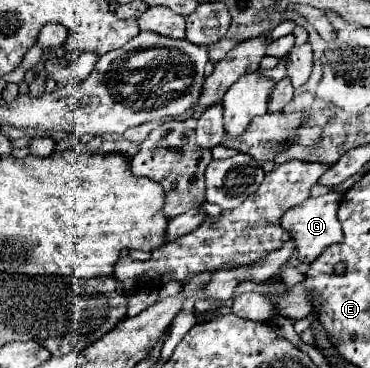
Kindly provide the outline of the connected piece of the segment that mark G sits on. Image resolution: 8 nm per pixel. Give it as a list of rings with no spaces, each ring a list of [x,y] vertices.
[[[327,194],[321,198],[307,198],[307,202],[295,206],[283,214],[283,218],[281,218],[283,228],[287,228],[291,232],[291,236],[295,238],[297,258],[303,264],[311,264],[331,244],[339,244],[343,240],[341,224],[337,220],[337,210],[339,210],[339,200],[335,200],[335,194]]]

